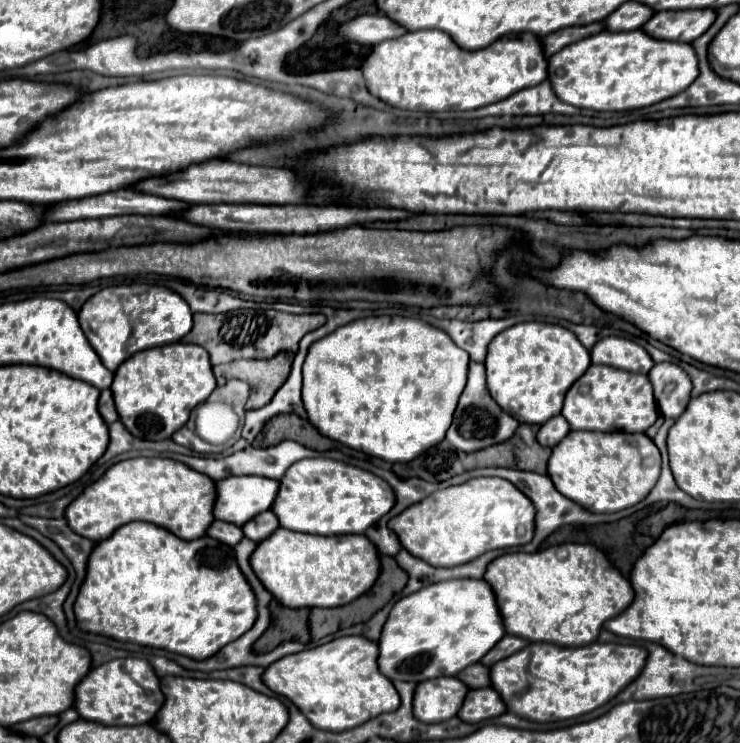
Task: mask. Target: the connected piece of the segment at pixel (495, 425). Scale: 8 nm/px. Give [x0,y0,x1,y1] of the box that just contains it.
[447,364,519,452]

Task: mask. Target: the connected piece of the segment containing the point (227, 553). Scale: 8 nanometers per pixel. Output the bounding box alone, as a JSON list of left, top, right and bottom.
[73,522,255,660]

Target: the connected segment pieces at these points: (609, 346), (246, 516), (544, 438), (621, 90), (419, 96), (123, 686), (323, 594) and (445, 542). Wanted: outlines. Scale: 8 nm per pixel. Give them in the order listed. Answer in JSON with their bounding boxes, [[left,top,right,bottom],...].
[[591,336,655,374],[213,476,277,526],[537,416,569,448],[549,30,697,112],[361,30,547,112],[73,658,163,726],[249,528,379,608],[387,478,533,566]]

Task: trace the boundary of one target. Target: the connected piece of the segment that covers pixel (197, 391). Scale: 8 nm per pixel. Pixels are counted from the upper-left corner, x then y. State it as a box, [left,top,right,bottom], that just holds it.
[111,344,215,440]

